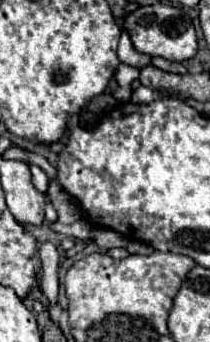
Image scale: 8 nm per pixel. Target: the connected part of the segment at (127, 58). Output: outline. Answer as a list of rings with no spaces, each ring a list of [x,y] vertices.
[[[126,29],[122,31],[122,41],[120,41],[120,47],[118,47],[118,57],[126,65],[134,65],[134,67],[146,67],[146,65],[150,65],[150,57],[142,55],[140,51],[136,51],[134,45],[130,43],[130,35],[128,35]]]

